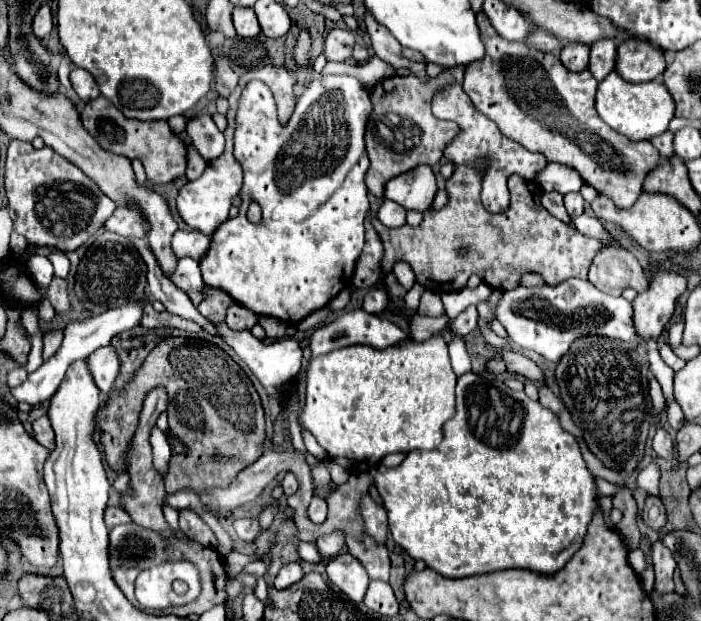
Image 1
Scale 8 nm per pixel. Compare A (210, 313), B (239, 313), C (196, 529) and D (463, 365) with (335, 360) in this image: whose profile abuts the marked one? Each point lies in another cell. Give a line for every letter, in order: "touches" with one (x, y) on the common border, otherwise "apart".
A: apart
B: apart
C: apart
D: touches (450, 361)

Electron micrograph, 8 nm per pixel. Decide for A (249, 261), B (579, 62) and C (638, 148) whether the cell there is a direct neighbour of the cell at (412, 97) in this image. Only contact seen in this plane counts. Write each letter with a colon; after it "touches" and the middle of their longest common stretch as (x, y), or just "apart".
A: touches (364, 143)
B: apart
C: touches (463, 76)

